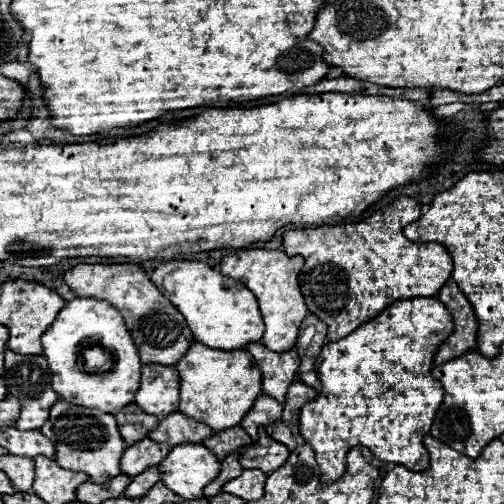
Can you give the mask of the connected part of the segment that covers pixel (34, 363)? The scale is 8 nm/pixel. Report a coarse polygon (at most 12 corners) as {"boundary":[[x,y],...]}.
{"boundary":[[8,349],[4,381],[18,429],[40,429],[58,395],[46,359]]}

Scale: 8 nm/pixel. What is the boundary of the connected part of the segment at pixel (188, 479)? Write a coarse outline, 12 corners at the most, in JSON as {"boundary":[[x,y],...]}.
{"boundary":[[178,445],[158,465],[182,499],[204,497],[220,463],[204,445]]}

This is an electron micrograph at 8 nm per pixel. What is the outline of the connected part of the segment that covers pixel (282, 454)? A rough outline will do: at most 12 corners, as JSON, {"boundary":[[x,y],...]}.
{"boundary":[[262,435],[258,443],[266,455],[244,459],[244,469],[260,469],[266,475],[286,463],[286,445]]}

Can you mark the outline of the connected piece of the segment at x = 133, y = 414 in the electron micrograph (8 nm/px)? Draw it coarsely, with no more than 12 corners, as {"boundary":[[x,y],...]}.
{"boundary":[[130,403],[116,415],[128,445],[146,439],[158,417]]}

